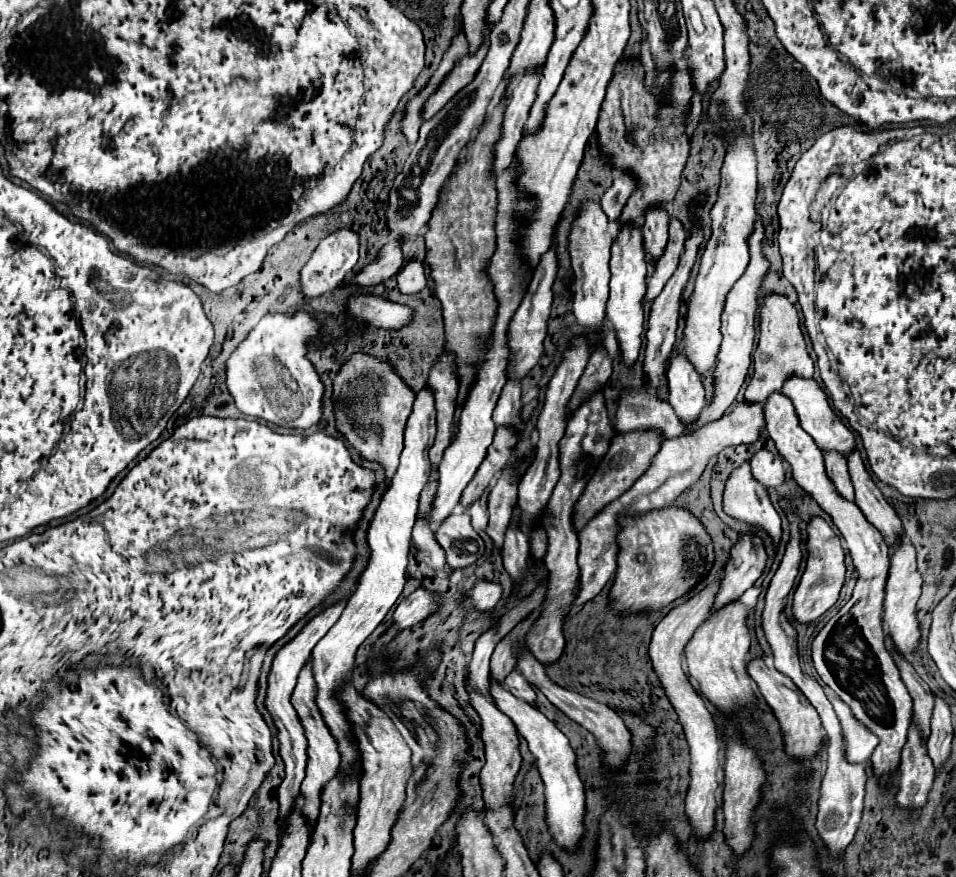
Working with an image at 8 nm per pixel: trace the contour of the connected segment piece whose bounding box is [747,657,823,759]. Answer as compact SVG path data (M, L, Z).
M763 657L751 659L747 663L747 673L759 685L759 691L761 691L763 699L775 711L775 717L781 723L781 731L783 731L783 737L785 737L787 753L793 755L795 759L811 759L819 751L821 739L823 739L821 721L819 721L819 715L817 715L815 707L797 689L797 685L793 685L793 681L789 681L789 677L785 677L783 673L777 673L777 669L771 667L771 665L767 665Z

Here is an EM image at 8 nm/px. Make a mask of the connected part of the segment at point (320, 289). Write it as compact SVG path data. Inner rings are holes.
M339 229L333 235L329 235L327 239L323 239L319 243L319 247L315 249L315 253L311 255L309 263L301 269L299 289L301 289L303 297L315 299L315 297L321 297L321 295L333 291L351 273L357 259L359 259L359 237L357 237L357 233L353 233L349 229Z

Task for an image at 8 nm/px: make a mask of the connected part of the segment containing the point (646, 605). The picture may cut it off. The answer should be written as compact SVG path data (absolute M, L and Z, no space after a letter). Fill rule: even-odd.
M677 507L657 509L633 519L623 517L619 531L619 549L617 577L609 593L609 599L613 597L611 605L617 613L667 607L681 595L689 593L697 583L701 583L713 565L713 545L705 527L689 511ZM639 533L645 533L649 537L649 545L637 547ZM641 553L645 555L645 563L637 561L637 555Z

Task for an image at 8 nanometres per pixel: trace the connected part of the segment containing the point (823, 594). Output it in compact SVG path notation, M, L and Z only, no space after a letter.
M813 517L809 527L807 527L809 539L807 539L807 567L805 573L799 581L799 587L795 589L795 599L793 599L793 617L799 623L811 623L819 619L829 607L835 605L839 599L841 585L845 581L845 553L841 551L841 543L837 533L829 527L829 523L821 517Z

